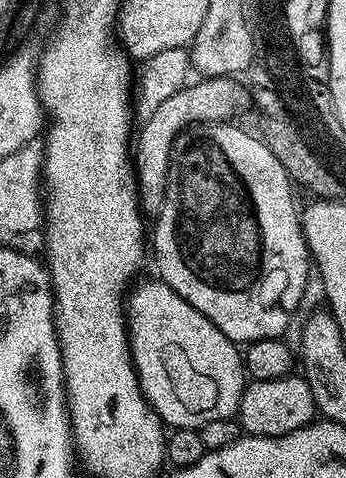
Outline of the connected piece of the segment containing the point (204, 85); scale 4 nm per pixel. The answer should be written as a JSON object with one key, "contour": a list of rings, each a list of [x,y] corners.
{"contour":[[[207,77],[199,81],[199,91],[192,91],[184,86],[175,96],[158,106],[157,111],[145,120],[140,131],[137,131],[137,142],[133,147],[133,170],[139,189],[139,209],[144,216],[158,216],[165,205],[167,188],[167,170],[171,164],[171,147],[175,137],[184,130],[185,125],[197,123],[222,123],[236,118],[231,107],[231,95],[227,89],[227,77]]]}

